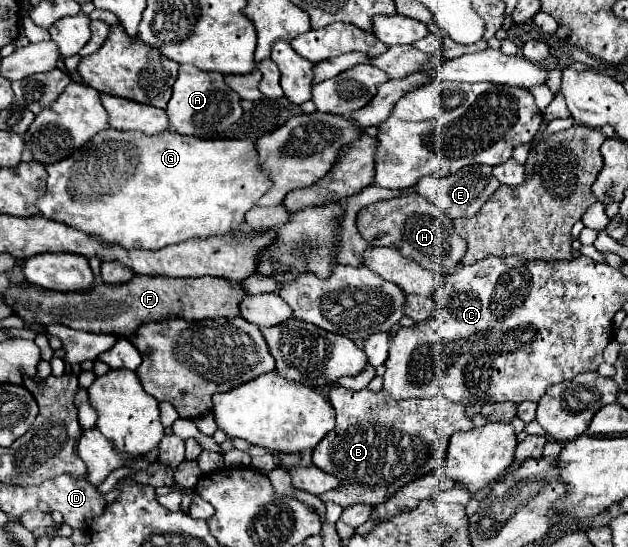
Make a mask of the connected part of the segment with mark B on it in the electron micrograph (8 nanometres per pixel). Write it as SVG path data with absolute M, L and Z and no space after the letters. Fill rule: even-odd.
M333 387L329 391L329 401L335 409L335 429L323 437L323 441L313 451L313 463L339 479L339 487L321 497L323 503L337 503L341 507L349 505L379 505L389 501L403 485L439 469L445 461L449 437L455 431L469 431L473 427L471 419L465 415L465 407L447 401L445 397L433 399L405 399L387 401L383 391L373 393L369 389L349 391L345 387Z

